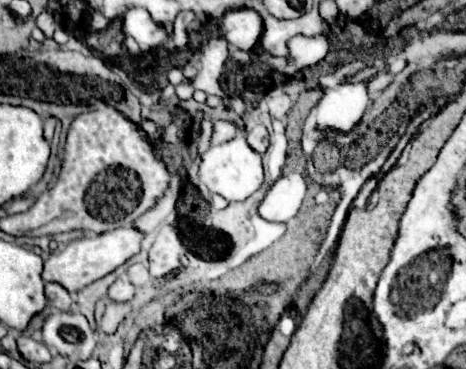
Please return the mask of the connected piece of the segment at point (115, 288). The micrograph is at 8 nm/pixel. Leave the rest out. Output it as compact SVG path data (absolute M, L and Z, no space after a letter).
M118 277L110 287L108 287L108 297L116 303L130 301L134 297L134 285L128 281L128 277Z

